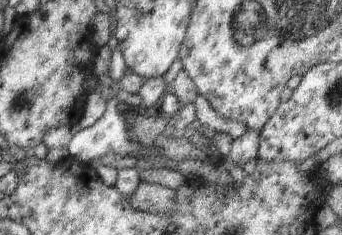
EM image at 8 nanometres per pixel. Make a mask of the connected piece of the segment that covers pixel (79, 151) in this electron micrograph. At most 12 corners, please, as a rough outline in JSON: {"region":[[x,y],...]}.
{"region":[[116,97],[66,146],[89,163],[108,153],[162,156],[129,140]]}

